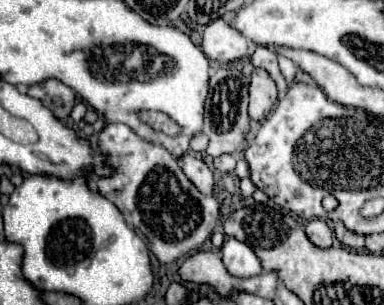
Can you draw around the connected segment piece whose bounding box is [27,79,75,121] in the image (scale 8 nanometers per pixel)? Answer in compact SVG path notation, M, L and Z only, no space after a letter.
M47 79L41 85L33 85L27 91L31 97L41 99L59 119L69 119L71 109L75 105L75 93L71 87L67 87L65 83L57 81L57 79Z

